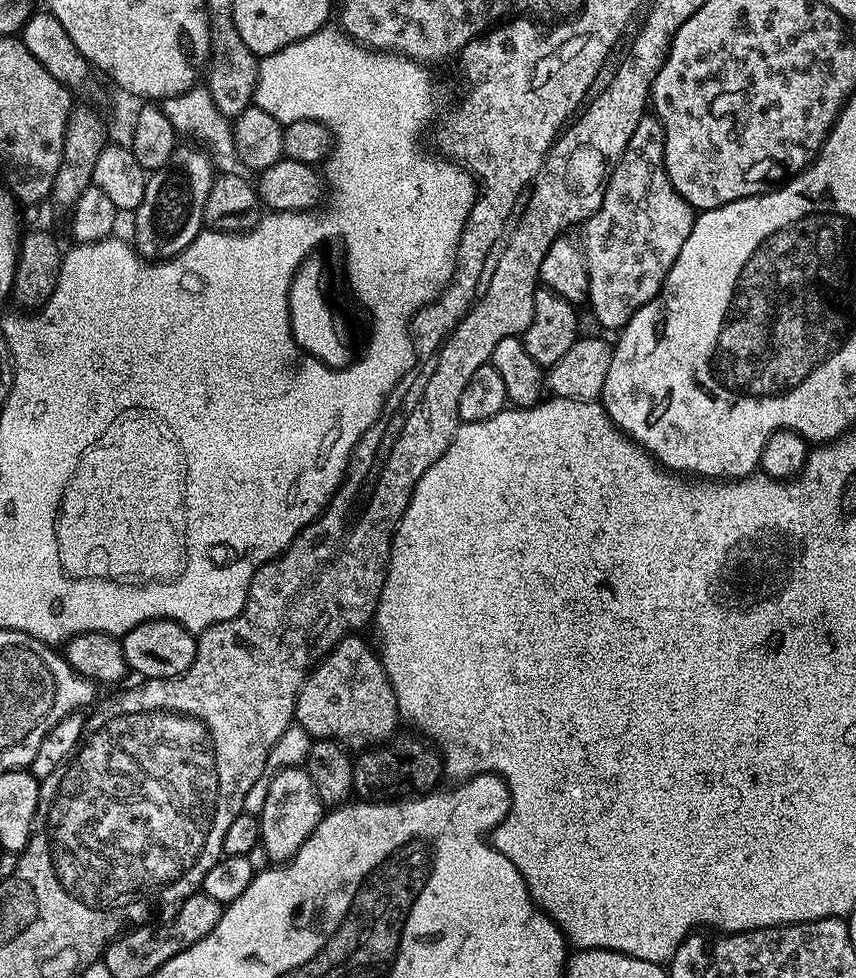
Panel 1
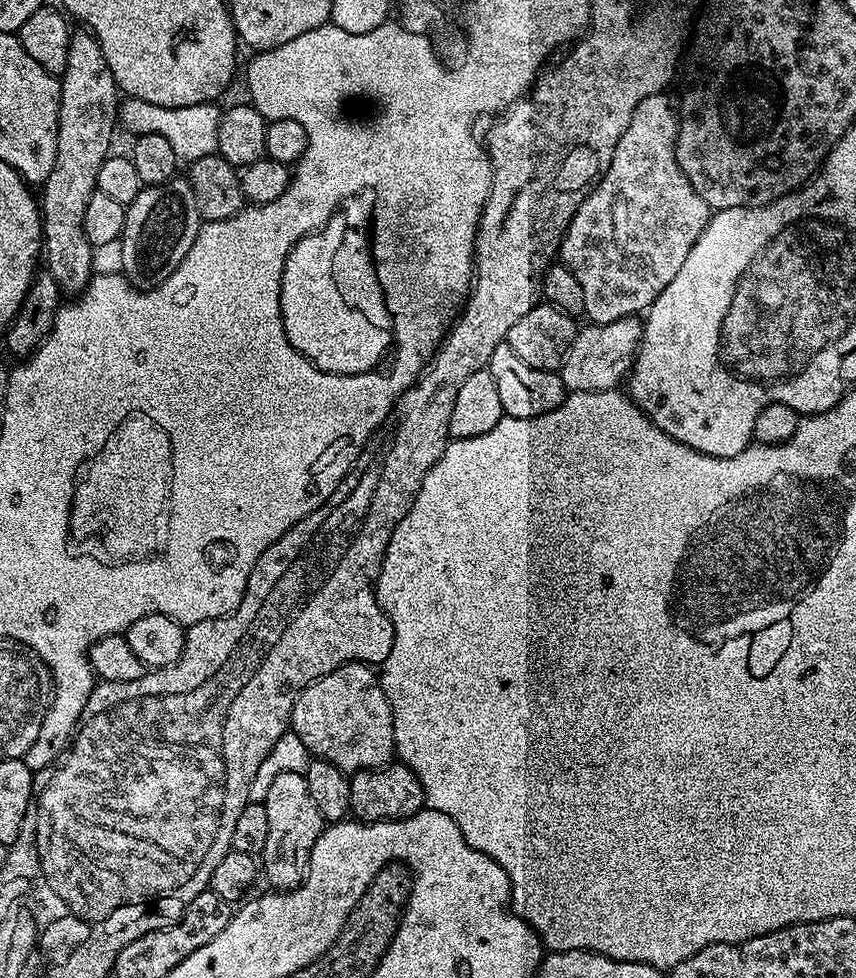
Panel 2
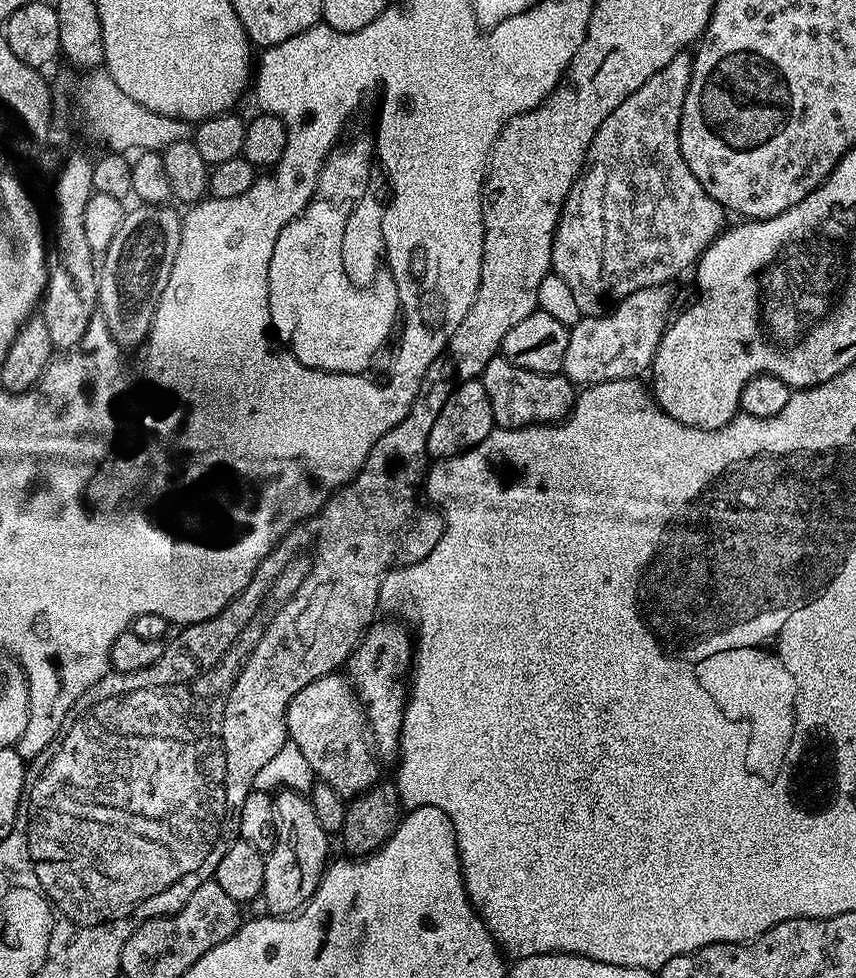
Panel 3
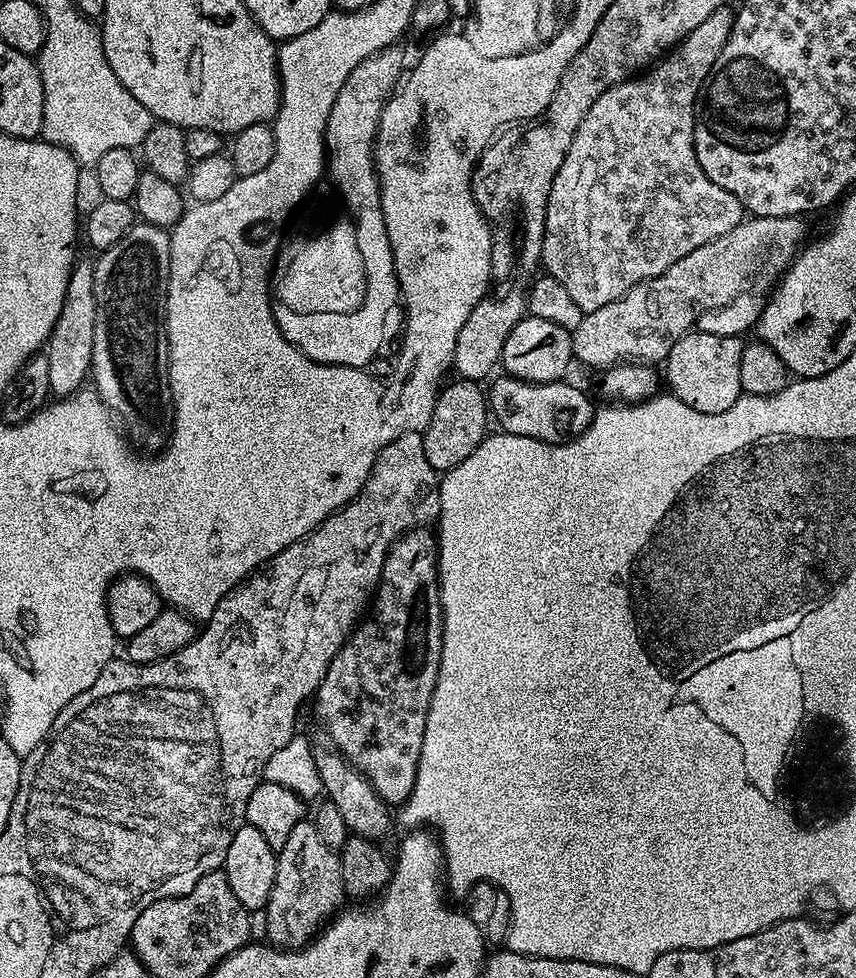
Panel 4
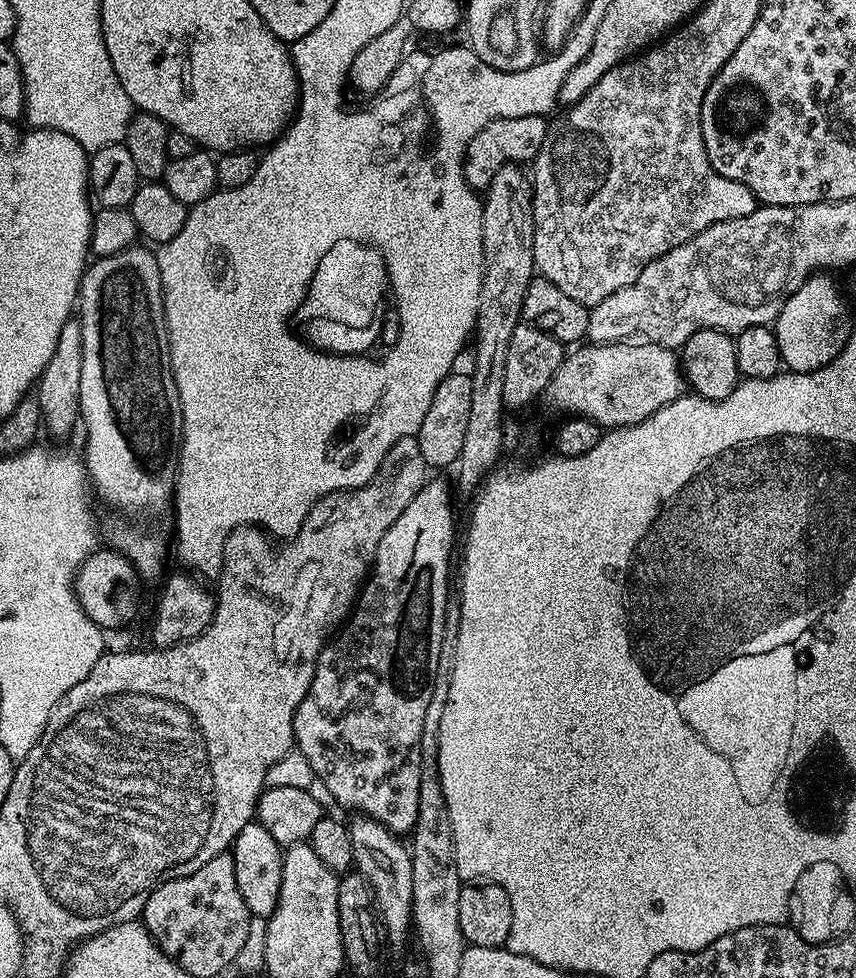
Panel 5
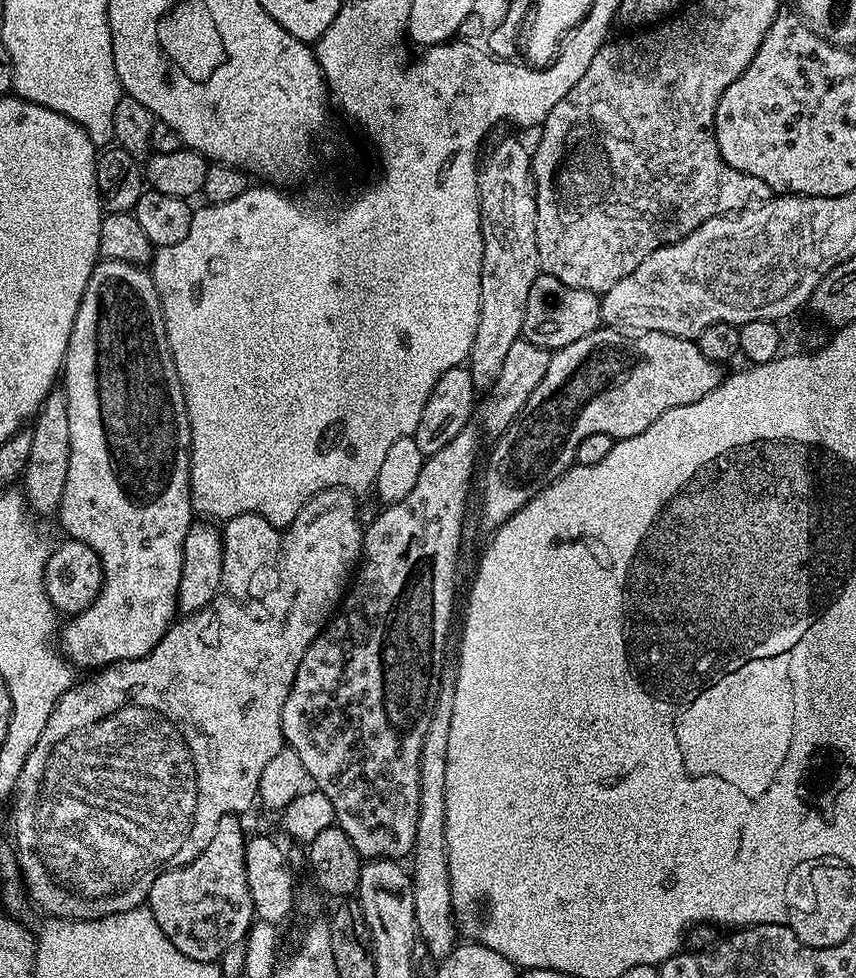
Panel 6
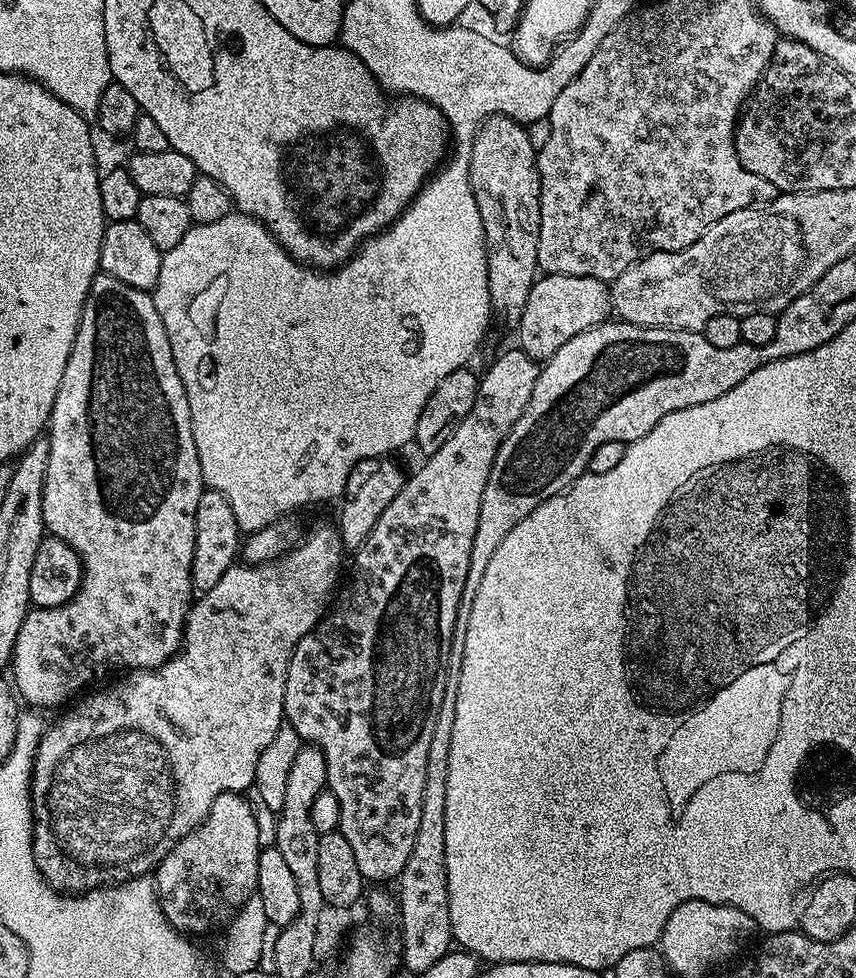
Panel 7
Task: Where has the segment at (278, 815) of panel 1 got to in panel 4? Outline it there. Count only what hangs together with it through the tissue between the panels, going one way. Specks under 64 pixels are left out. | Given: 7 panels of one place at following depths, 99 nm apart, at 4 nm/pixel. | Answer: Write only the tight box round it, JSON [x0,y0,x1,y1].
[262,822,345,950]

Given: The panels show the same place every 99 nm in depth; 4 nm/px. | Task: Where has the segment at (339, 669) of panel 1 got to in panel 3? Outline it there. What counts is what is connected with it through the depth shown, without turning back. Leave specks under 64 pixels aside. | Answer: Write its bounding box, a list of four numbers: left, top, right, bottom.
[286,675,381,798]

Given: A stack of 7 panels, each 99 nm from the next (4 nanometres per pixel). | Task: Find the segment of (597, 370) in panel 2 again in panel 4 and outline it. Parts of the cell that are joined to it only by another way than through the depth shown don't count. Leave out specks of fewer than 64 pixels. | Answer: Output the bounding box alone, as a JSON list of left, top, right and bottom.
[571,216,805,370]

